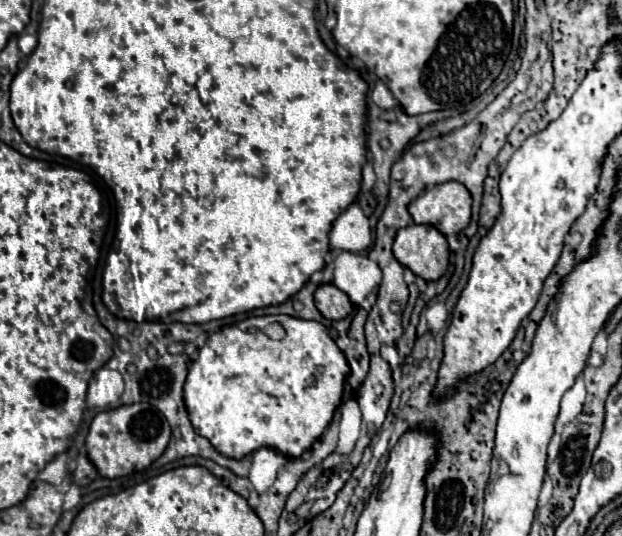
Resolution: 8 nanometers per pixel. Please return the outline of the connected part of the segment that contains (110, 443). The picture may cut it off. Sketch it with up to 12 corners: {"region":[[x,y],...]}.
{"region":[[152,404],[94,416],[88,458],[104,478],[148,468],[170,428]]}

